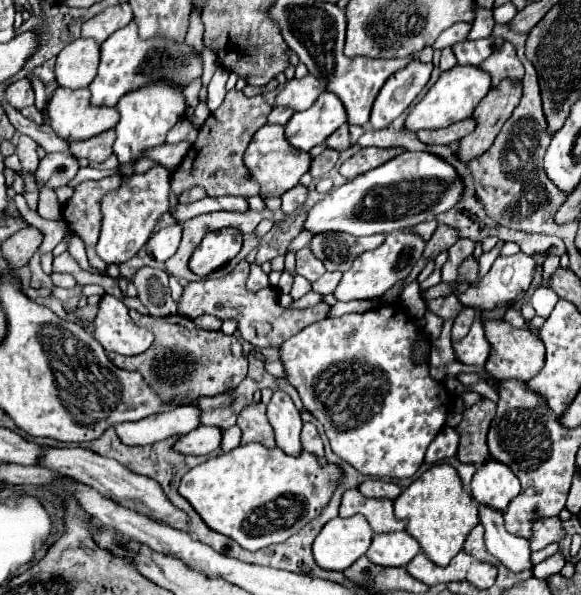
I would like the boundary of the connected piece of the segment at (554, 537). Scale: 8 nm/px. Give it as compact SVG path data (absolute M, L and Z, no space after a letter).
M541 518L541 522L533 524L533 538L529 542L531 542L531 550L537 552L553 542L561 542L563 538L565 538L565 530L559 518Z

